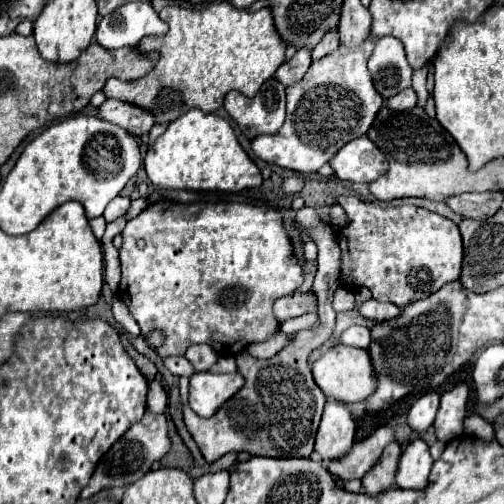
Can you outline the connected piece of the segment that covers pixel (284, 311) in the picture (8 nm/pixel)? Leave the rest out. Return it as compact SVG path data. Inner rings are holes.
M294 291L286 297L280 297L274 303L274 315L276 315L276 319L280 319L280 323L284 323L286 319L318 311L316 305L318 305L318 301L316 301L316 295L312 291L308 291L308 293Z

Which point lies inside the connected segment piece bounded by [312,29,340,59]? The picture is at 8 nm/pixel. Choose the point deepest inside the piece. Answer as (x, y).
(329, 41)

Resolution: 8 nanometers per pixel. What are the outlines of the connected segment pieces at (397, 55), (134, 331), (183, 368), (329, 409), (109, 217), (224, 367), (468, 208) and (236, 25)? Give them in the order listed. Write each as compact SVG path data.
M396 37L376 39L376 49L368 61L368 69L376 91L384 99L390 99L392 95L410 87L412 67L406 61L404 45Z
M115 295L111 307L115 320L122 325L122 328L125 331L128 331L130 335L140 335L140 327L138 327L138 323L134 321L134 317L130 315L128 307L119 297L117 297L117 295Z
M166 357L164 359L164 367L176 377L180 377L180 375L192 377L196 373L196 369L192 367L192 363L186 357Z
M328 399L316 435L316 453L320 455L320 459L330 461L346 455L346 451L350 451L354 443L354 435L356 423L346 403Z
M114 197L112 199L112 203L106 207L106 211L104 211L104 217L106 217L106 221L114 221L114 219L118 219L118 217L122 217L126 211L128 211L128 207L130 207L130 199L128 197Z
M232 355L230 357L220 357L216 365L210 367L212 373L234 373L237 371L236 360Z
M486 191L486 193L462 193L446 199L446 205L464 219L482 221L492 217L502 205L500 191Z
M216 1L196 9L164 7L160 11L160 17L170 25L170 31L162 37L148 35L138 45L140 51L160 51L160 59L156 67L144 77L134 81L108 79L104 87L104 93L108 97L128 101L146 111L152 111L152 115L156 115L156 123L170 123L194 107L200 109L202 113L214 113L216 109L222 107L224 95L232 89L244 93L246 97L254 97L260 85L266 79L270 79L286 59L284 57L286 43L282 43L282 37L274 27L274 17L270 7L264 7L260 11L246 11L246 9L236 9L228 1Z

